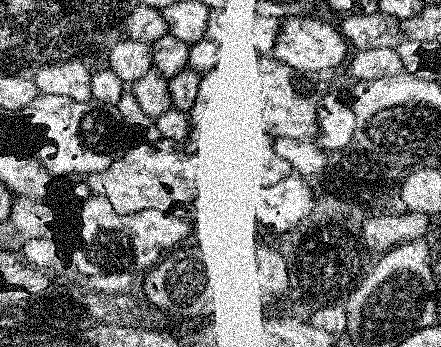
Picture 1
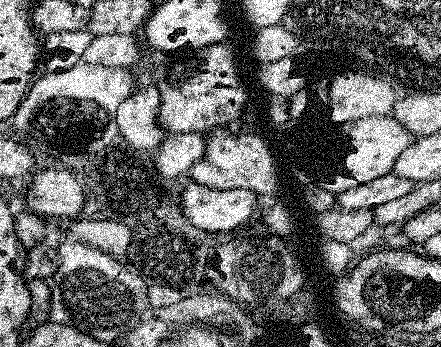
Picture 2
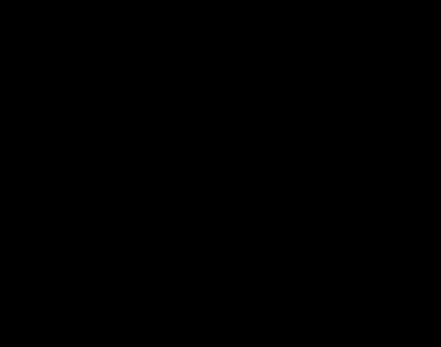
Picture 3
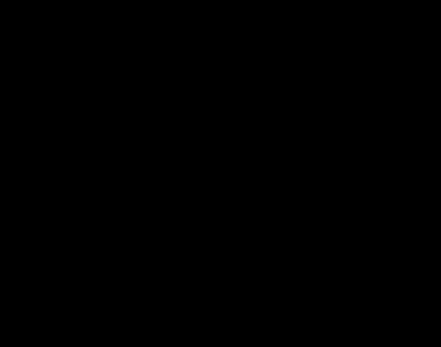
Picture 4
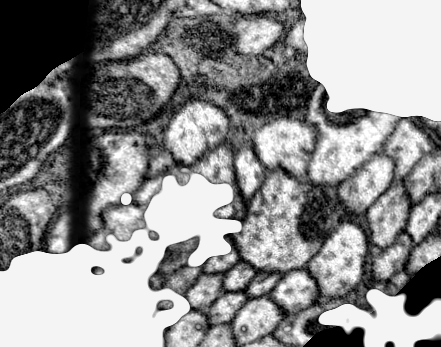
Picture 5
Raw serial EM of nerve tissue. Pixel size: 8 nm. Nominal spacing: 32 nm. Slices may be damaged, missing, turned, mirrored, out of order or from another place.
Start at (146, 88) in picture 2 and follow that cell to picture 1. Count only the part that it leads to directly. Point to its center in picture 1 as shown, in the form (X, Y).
(337, 122)

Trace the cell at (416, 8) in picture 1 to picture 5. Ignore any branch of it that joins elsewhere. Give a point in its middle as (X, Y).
(423, 218)

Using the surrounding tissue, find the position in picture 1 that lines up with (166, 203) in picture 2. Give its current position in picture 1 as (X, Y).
(316, 192)

